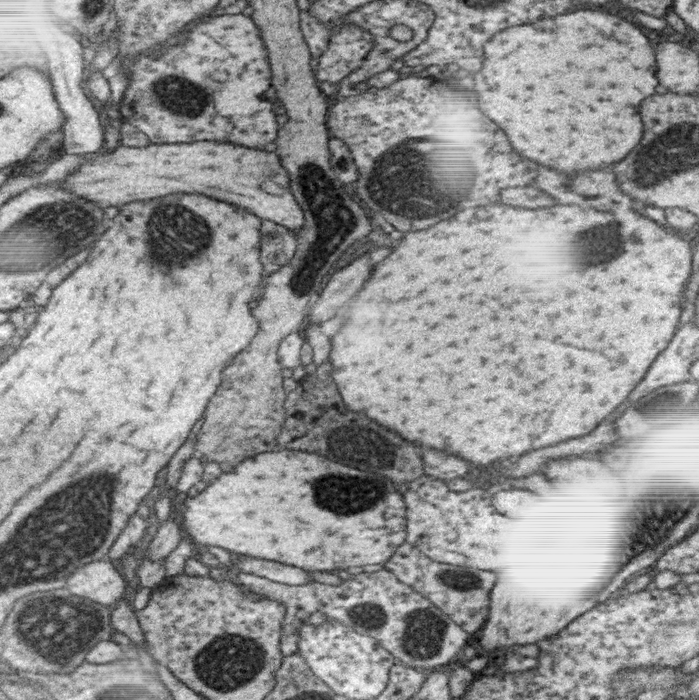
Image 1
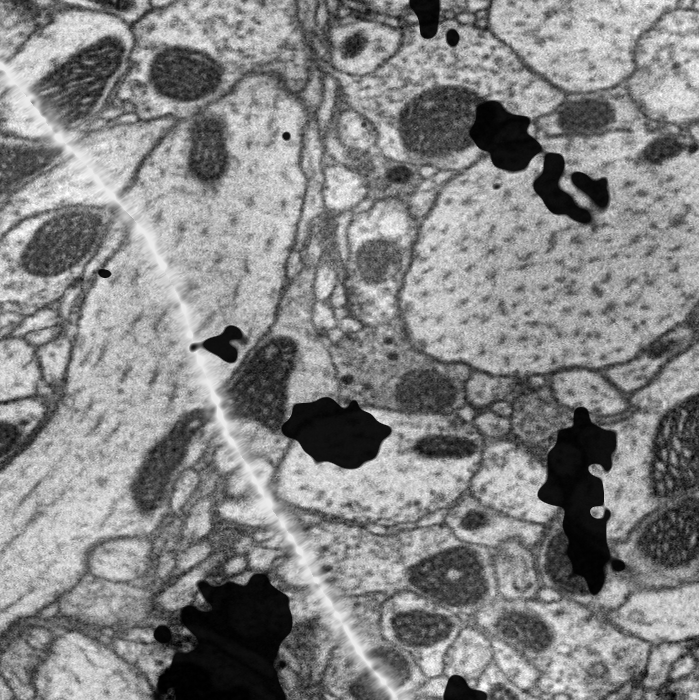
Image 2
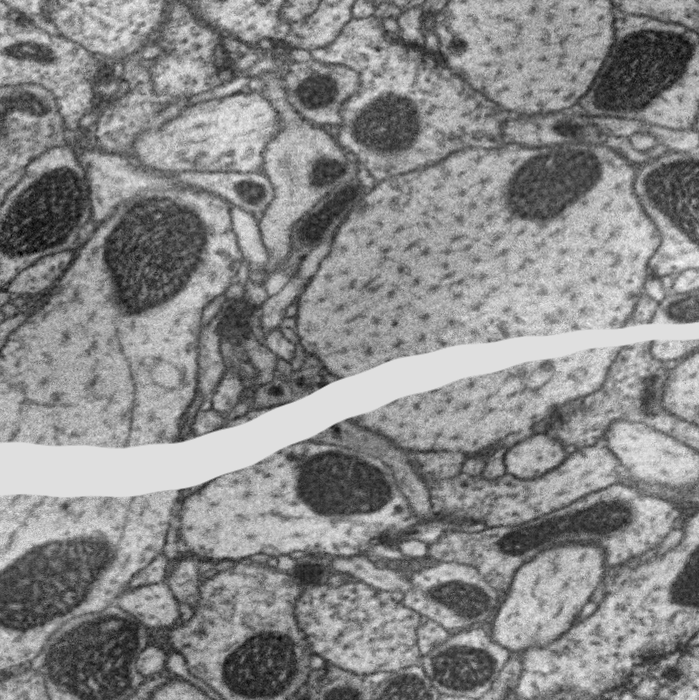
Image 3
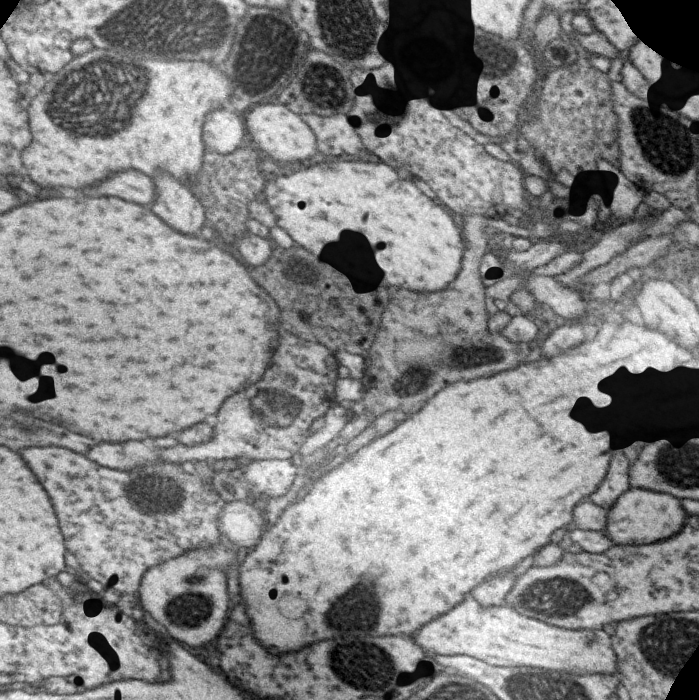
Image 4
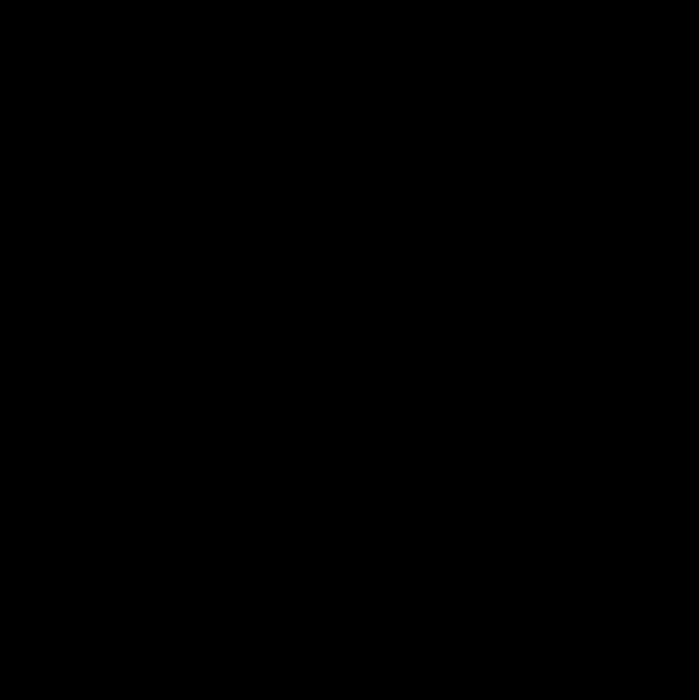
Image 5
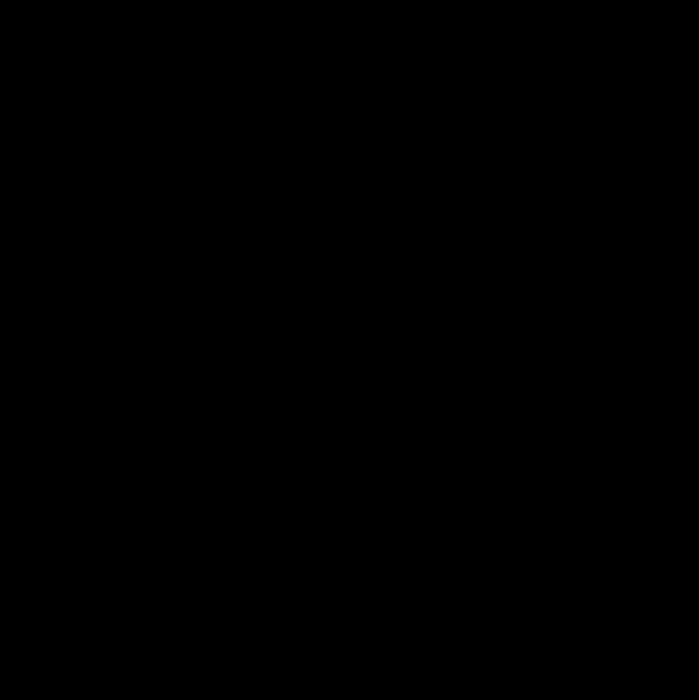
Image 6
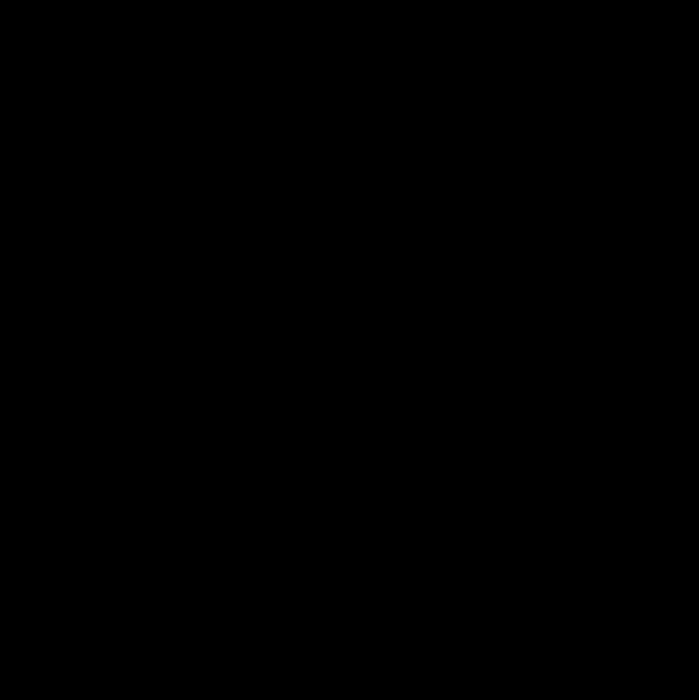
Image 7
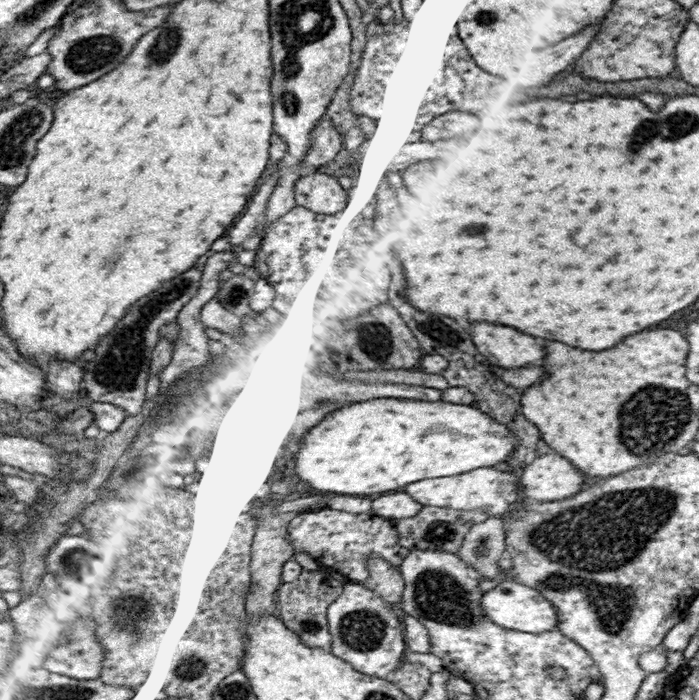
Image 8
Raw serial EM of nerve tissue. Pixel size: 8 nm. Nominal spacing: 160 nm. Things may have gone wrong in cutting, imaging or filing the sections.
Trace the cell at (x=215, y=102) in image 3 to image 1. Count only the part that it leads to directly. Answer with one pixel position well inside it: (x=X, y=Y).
(x=254, y=180)

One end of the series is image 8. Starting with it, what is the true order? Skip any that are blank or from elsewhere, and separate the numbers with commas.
8, 4, 2, 1, 3

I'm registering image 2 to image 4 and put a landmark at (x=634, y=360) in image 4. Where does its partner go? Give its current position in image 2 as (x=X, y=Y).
(x=103, y=492)

